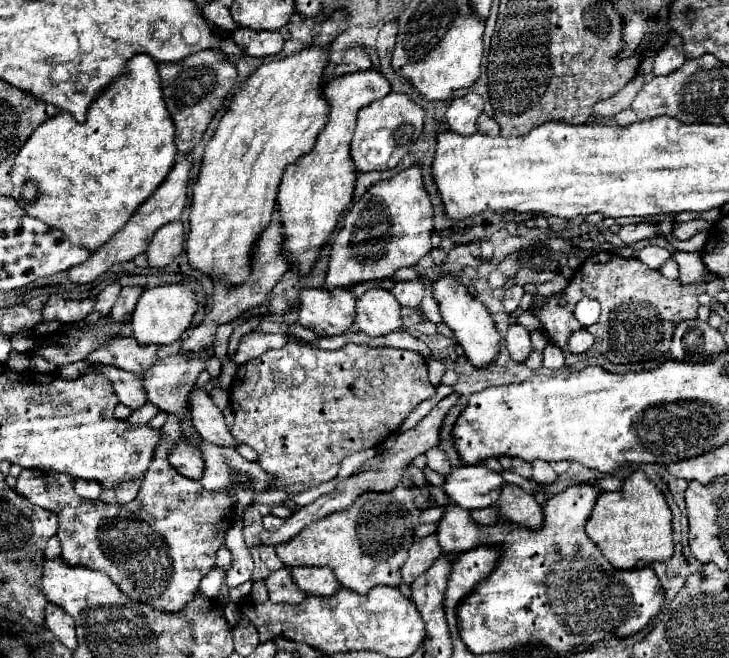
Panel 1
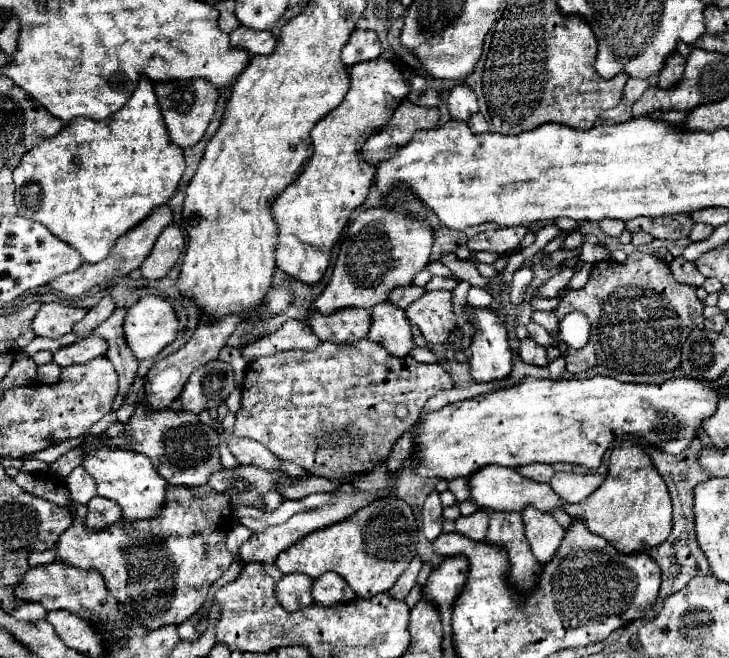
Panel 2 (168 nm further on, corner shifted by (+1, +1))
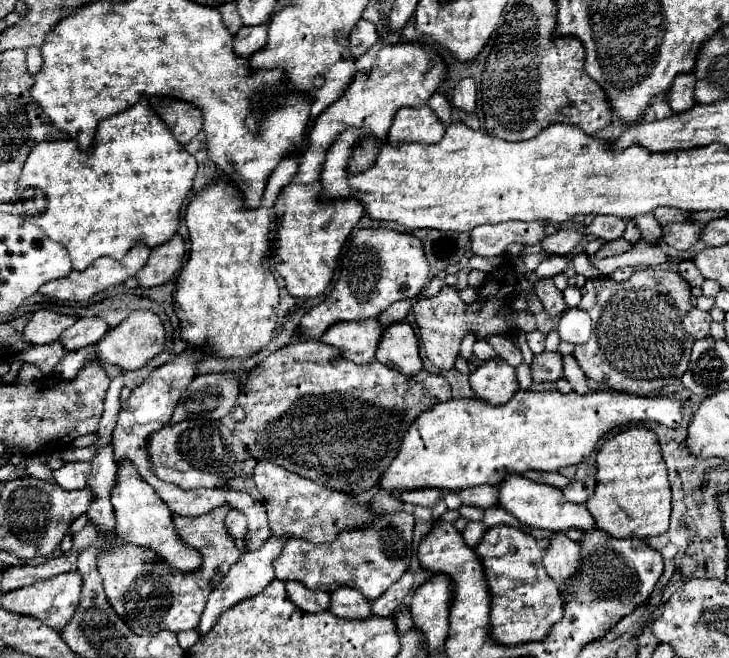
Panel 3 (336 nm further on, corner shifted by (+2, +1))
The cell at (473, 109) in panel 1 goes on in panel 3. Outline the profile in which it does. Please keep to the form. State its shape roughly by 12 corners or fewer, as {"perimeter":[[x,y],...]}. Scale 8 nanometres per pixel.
{"perimeter":[[463,79],[453,89],[453,105],[475,111],[473,79]]}

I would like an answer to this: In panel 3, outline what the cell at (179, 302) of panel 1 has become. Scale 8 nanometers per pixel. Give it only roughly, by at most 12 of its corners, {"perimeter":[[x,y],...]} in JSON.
{"perimeter":[[149,309],[129,313],[97,345],[55,367],[73,379],[87,359],[123,371],[165,347],[165,327]]}

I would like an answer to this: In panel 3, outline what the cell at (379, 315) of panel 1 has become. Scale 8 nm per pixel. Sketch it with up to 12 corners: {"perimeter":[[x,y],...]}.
{"perimeter":[[407,321],[385,327],[375,359],[405,375],[423,365]]}

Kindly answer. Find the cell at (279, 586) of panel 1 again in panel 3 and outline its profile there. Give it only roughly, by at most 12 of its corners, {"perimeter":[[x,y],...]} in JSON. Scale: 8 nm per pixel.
{"perimeter":[[287,581],[287,597],[307,613],[327,611],[329,593]]}

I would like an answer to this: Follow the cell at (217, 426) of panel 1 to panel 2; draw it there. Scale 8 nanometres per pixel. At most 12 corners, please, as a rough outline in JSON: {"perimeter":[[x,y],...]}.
{"perimeter":[[222,431],[242,465],[286,475],[280,459],[252,439]]}

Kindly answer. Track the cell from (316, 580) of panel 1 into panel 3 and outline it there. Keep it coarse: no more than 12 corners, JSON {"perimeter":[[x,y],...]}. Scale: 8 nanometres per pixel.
{"perimeter":[[351,587],[331,591],[329,611],[365,619],[371,603]]}

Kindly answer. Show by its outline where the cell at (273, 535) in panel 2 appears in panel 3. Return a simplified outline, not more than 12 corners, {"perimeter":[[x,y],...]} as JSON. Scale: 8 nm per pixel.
{"perimeter":[[271,535],[243,553],[209,595],[199,633],[219,613],[275,579],[273,561],[287,537]]}

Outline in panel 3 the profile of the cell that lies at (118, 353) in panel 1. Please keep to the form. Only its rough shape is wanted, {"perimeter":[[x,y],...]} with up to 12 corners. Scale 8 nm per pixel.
{"perimeter":[[59,343],[29,347],[17,355],[51,373],[69,351]]}

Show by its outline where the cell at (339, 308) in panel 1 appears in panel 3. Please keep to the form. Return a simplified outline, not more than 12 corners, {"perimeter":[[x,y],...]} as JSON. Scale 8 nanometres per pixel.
{"perimeter":[[379,319],[335,323],[321,337],[343,357],[369,363],[383,325]]}

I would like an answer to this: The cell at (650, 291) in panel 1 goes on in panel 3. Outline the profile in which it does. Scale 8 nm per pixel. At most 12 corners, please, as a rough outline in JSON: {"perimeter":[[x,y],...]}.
{"perimeter":[[661,267],[587,279],[589,379],[651,395],[687,371],[711,315]]}

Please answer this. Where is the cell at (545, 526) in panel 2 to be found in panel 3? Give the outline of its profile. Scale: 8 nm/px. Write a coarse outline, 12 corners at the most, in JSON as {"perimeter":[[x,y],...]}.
{"perimeter":[[551,535],[543,565],[557,587],[579,573],[579,545]]}

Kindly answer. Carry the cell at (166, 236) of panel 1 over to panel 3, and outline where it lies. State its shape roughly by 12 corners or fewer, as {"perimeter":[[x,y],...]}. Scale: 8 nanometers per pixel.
{"perimeter":[[179,233],[151,251],[137,273],[141,287],[167,283],[185,259]]}

